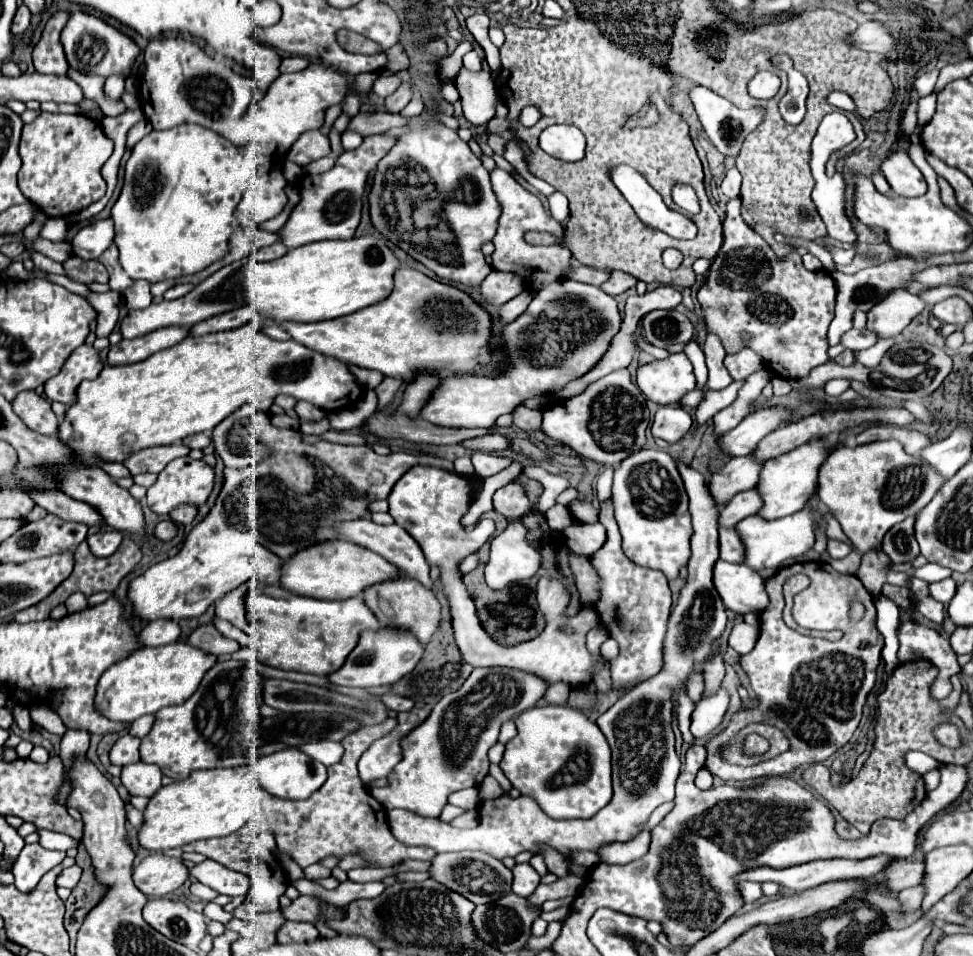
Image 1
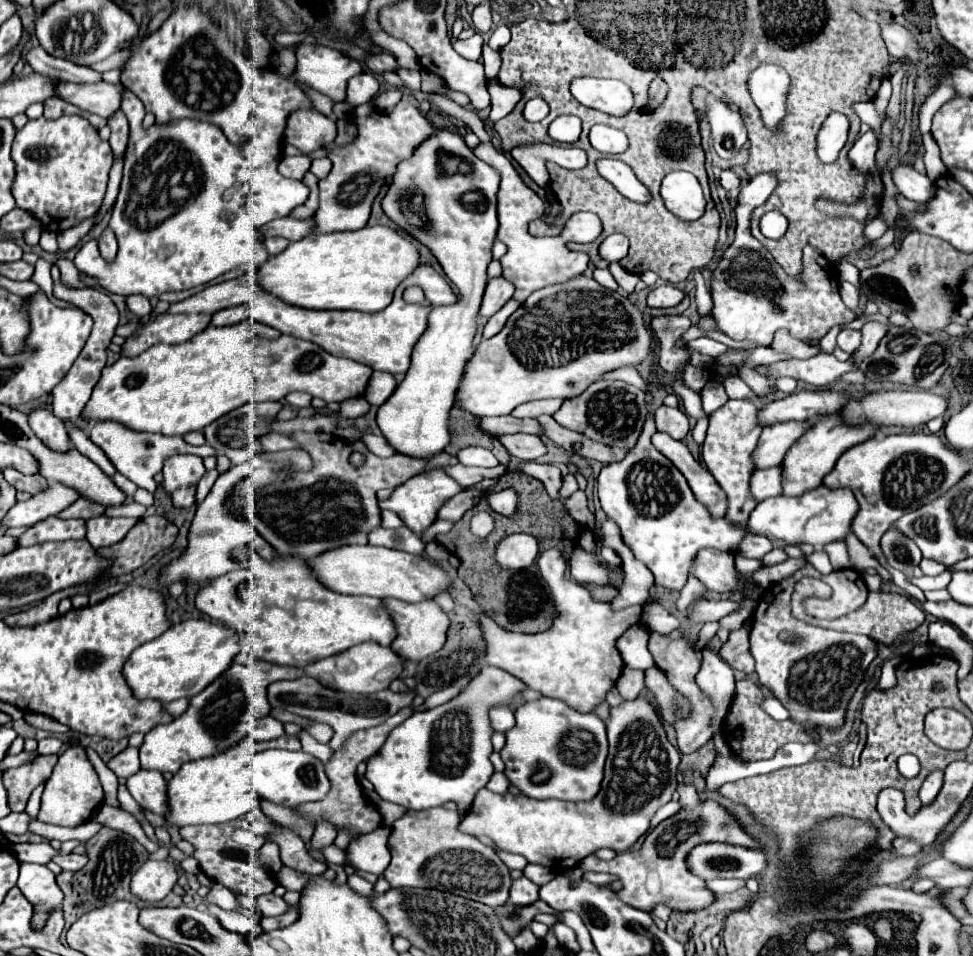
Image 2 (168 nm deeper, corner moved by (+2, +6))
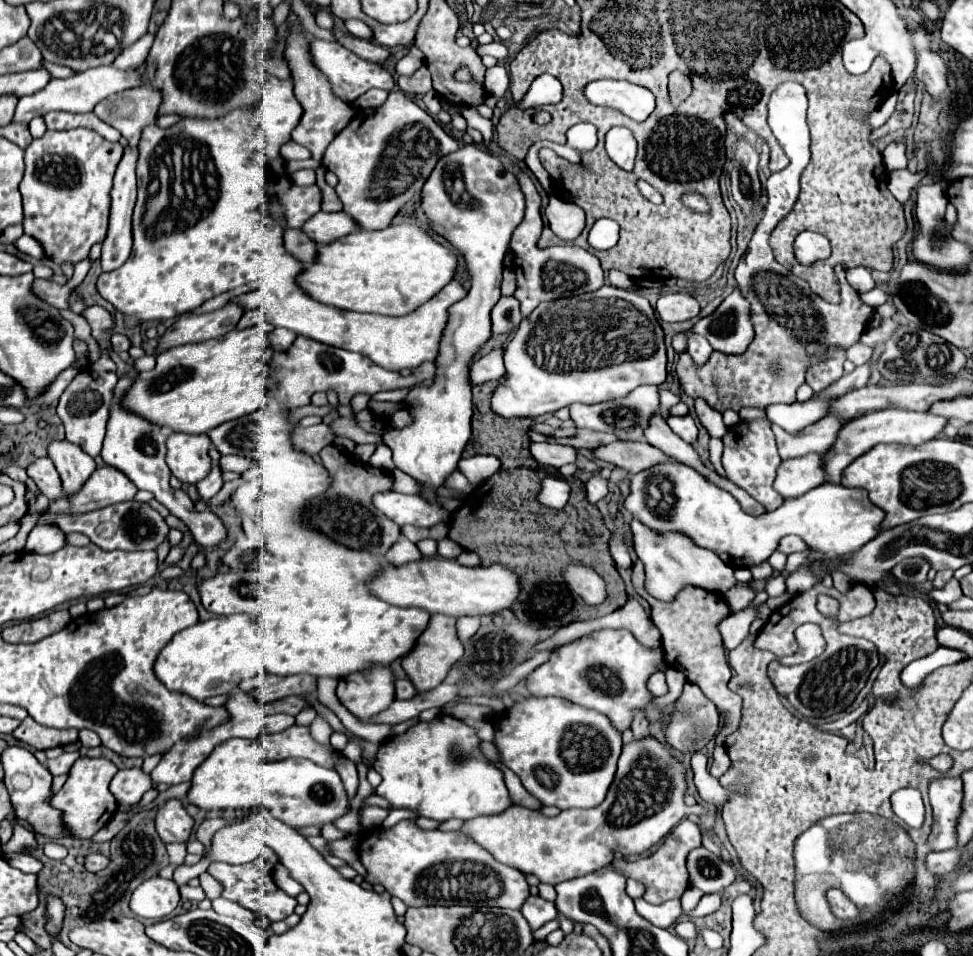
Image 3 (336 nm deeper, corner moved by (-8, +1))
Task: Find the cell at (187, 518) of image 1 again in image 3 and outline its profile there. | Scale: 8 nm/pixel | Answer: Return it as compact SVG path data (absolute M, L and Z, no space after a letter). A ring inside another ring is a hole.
M213 464L213 470L209 472L207 478L203 478L199 484L197 484L197 492L199 492L199 498L201 500L211 500L223 486L223 478L221 478L221 468L217 464Z

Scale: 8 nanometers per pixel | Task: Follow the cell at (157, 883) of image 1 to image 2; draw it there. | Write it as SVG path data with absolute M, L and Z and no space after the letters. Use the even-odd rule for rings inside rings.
M145 861L131 879L131 893L141 901L157 903L171 893L177 879L179 875L171 863Z

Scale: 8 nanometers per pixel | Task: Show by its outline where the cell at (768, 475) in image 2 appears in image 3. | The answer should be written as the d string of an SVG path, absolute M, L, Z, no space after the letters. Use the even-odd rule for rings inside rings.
M807 454L803 458L791 458L781 462L775 478L775 492L779 496L795 498L803 492L825 482L823 470L823 456L821 454Z

